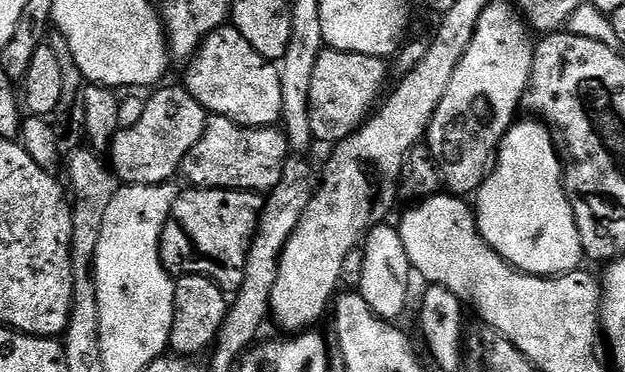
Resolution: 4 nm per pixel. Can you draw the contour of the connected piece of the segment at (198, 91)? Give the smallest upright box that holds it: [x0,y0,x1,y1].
[183,24,282,127]

